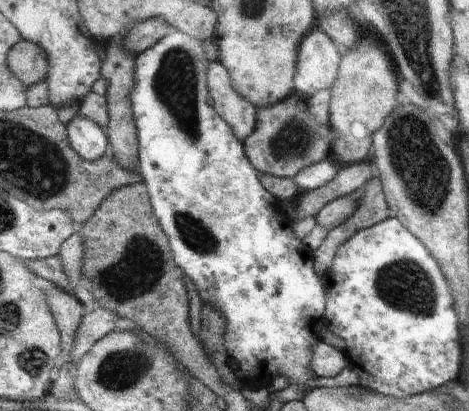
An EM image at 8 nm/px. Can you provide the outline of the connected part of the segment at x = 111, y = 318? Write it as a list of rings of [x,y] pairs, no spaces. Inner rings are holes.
[[[96,306],[92,312],[86,311],[80,322],[80,328],[76,331],[72,360],[77,364],[90,347],[108,333],[116,330],[133,330],[134,327],[135,324],[131,320],[122,319],[112,310],[102,306]]]

